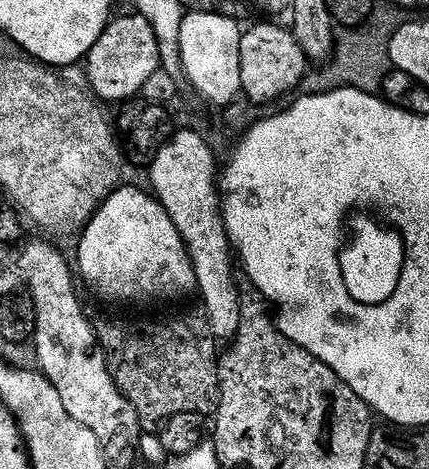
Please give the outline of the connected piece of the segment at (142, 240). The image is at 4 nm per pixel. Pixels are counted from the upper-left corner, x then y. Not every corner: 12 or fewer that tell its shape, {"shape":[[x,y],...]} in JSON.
{"shape":[[118,185],[76,239],[105,298],[177,298],[197,284],[152,193]]}

